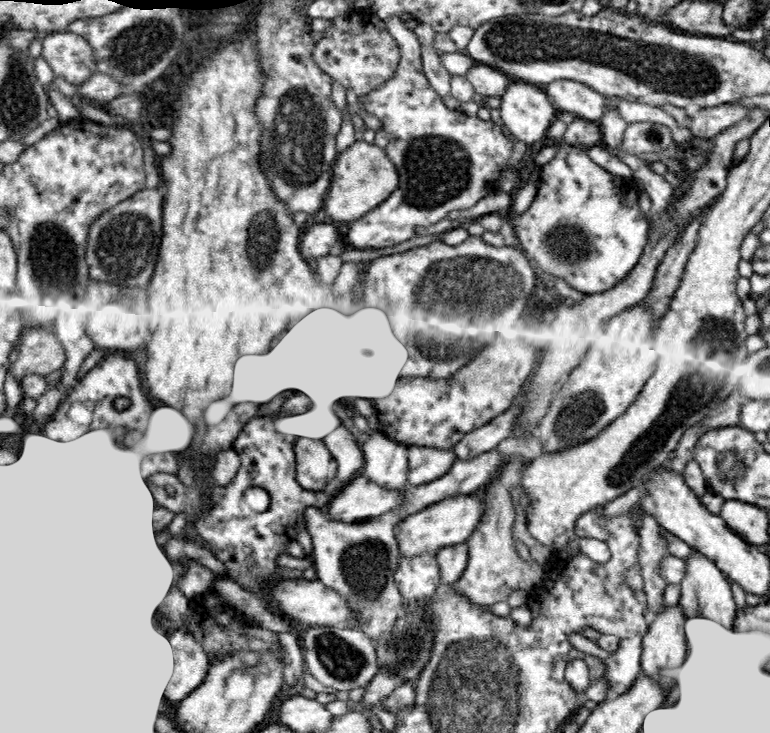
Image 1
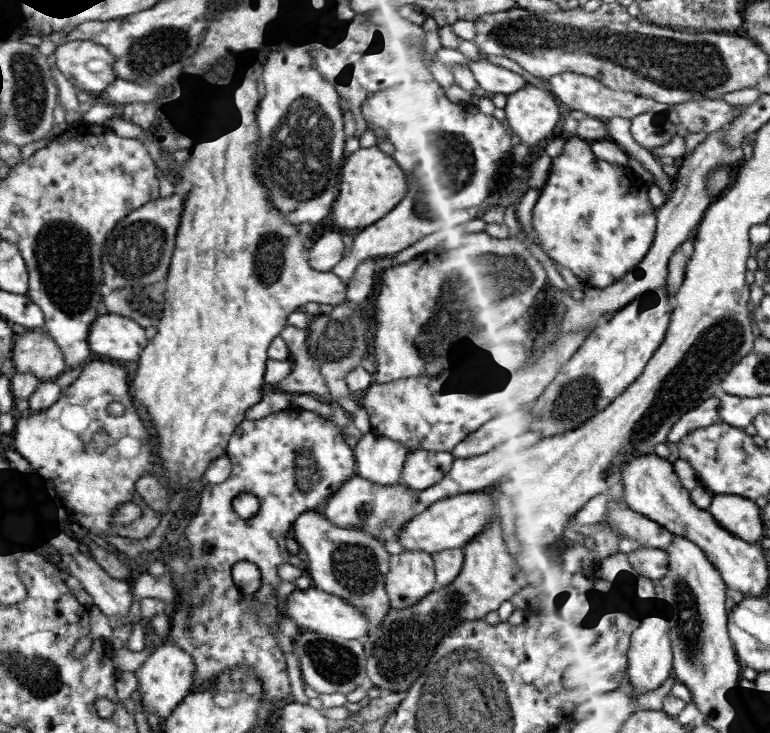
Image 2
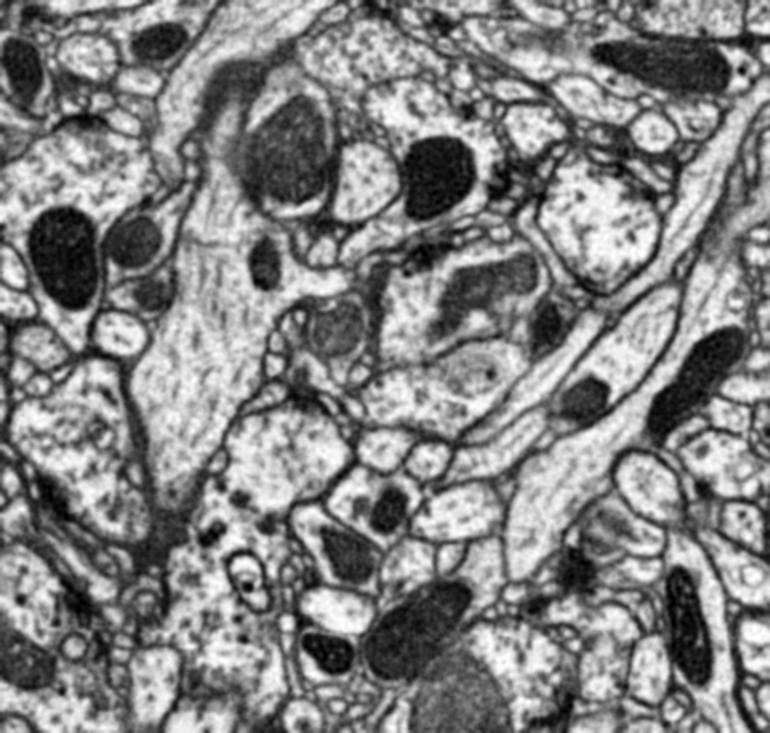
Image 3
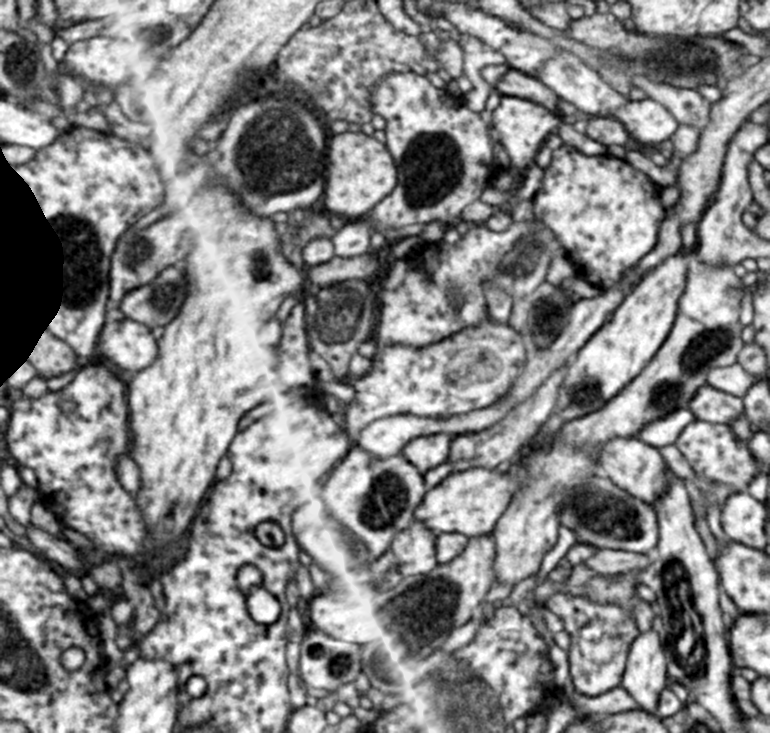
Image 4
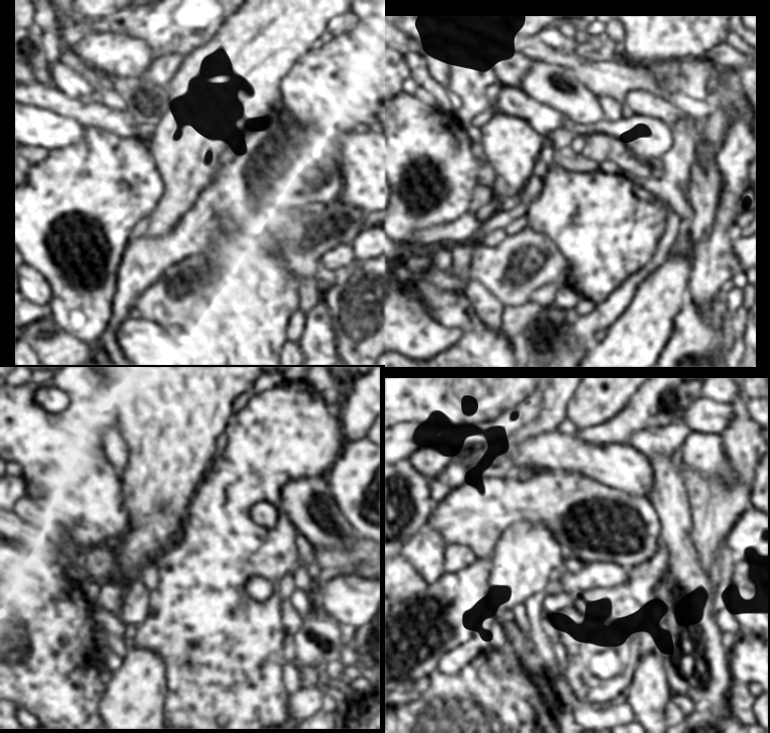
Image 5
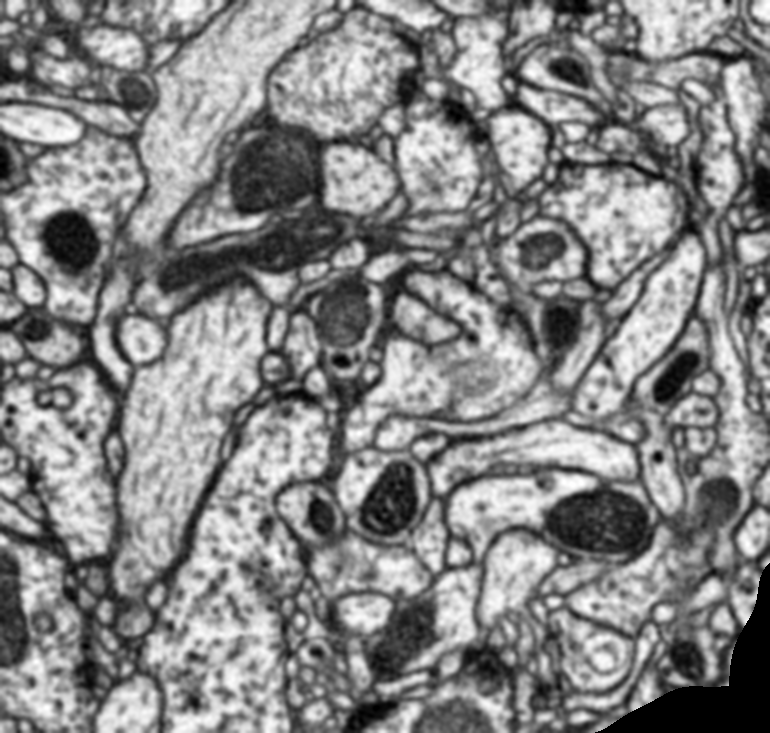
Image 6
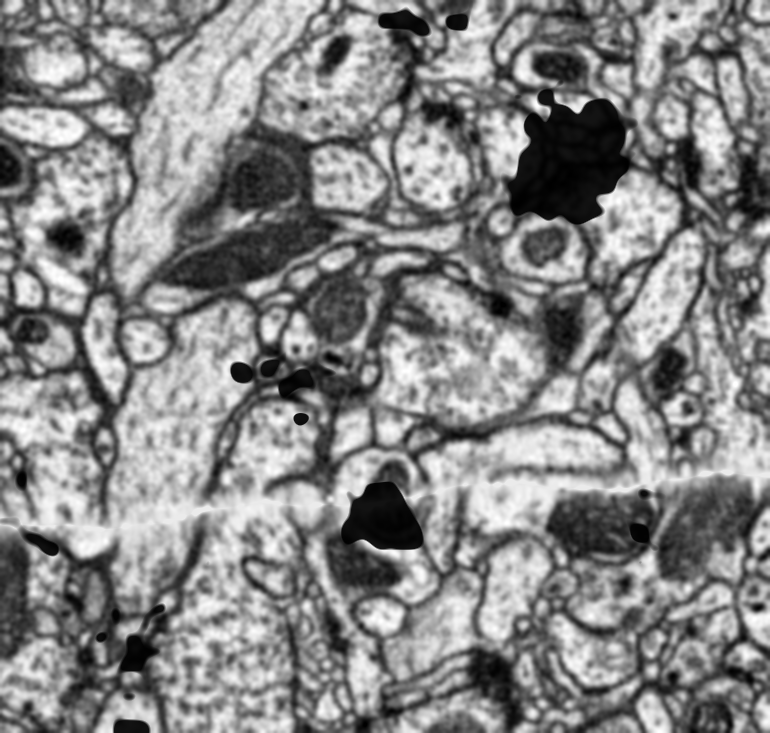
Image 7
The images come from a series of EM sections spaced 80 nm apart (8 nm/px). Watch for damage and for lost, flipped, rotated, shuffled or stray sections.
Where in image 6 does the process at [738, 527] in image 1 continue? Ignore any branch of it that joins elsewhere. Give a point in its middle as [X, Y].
[753, 536]

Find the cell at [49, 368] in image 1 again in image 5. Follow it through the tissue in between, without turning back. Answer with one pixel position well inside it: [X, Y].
[60, 352]

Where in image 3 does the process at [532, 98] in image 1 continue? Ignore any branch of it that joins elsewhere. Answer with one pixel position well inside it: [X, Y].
[531, 128]

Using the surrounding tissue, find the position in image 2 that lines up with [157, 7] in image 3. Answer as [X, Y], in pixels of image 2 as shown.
[159, 13]

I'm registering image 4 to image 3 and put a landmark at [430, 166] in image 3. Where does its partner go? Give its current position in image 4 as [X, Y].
[427, 158]

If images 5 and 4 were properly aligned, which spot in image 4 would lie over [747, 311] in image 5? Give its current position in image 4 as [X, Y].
[755, 295]

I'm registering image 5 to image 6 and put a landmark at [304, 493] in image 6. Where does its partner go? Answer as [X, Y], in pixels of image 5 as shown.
[302, 481]

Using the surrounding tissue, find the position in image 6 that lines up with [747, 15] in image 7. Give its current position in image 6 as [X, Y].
[752, 15]

